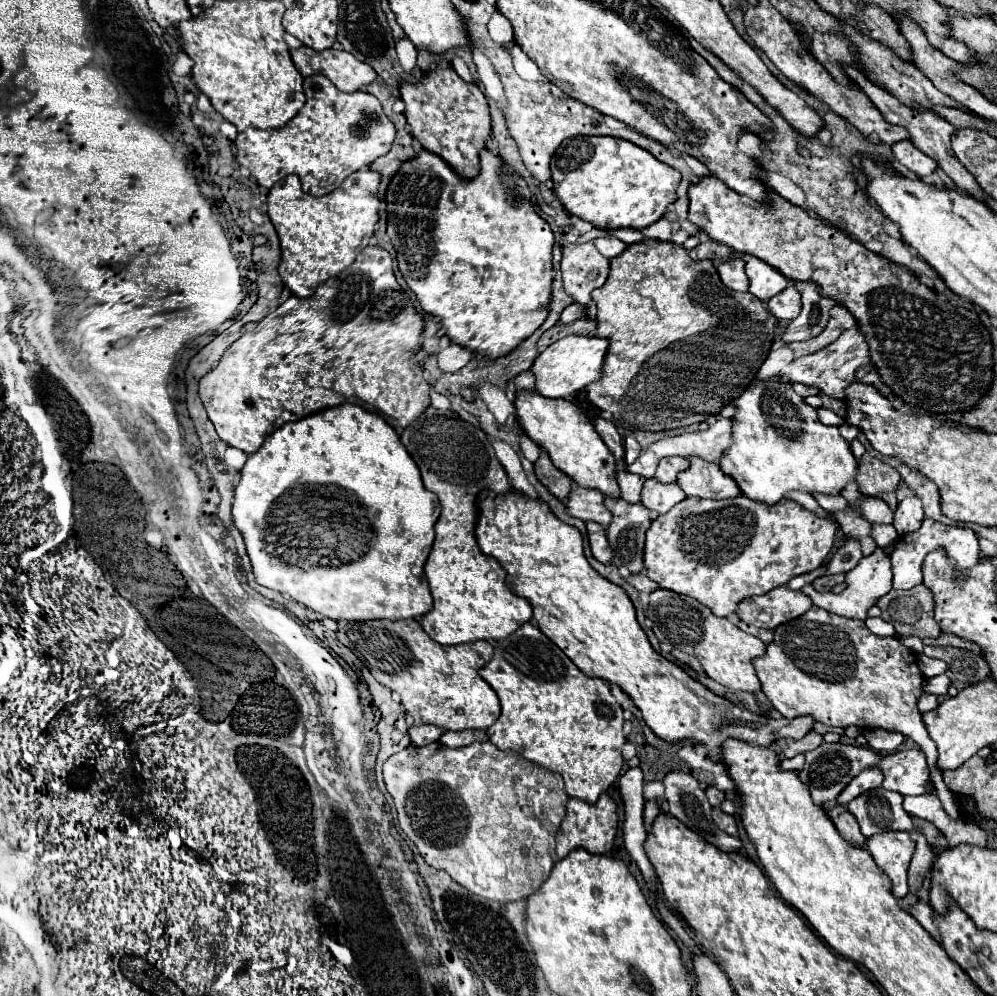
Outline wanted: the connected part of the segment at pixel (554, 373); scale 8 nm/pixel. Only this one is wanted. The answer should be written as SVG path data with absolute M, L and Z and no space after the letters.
M567 336L563 340L557 340L547 350L543 350L531 366L531 372L535 372L537 378L535 390L545 398L565 398L579 392L587 384L601 378L607 350L609 342L599 336Z

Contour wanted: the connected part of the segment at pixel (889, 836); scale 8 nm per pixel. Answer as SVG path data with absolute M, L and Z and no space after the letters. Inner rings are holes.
M883 832L867 840L867 848L877 866L891 878L893 896L903 898L907 890L907 868L915 850L909 832Z

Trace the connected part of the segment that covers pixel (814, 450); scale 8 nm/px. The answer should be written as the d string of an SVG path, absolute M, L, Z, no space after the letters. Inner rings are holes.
M781 376L769 382L753 382L735 404L739 412L733 418L733 444L719 466L735 478L747 498L773 506L793 490L839 496L857 478L859 466L849 442L837 428L821 424L817 410L807 406Z

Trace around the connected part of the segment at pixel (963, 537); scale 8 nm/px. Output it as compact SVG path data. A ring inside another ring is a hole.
M925 518L921 528L913 534L905 534L895 542L895 550L891 554L893 560L893 588L913 588L915 584L921 582L921 564L925 560L925 556L933 550L945 550L947 558L955 562L955 576L959 580L967 580L967 574L971 568L975 568L975 564L981 562L981 550L979 550L979 542L977 536L971 528L967 526L947 526L947 524L939 524L931 518Z

